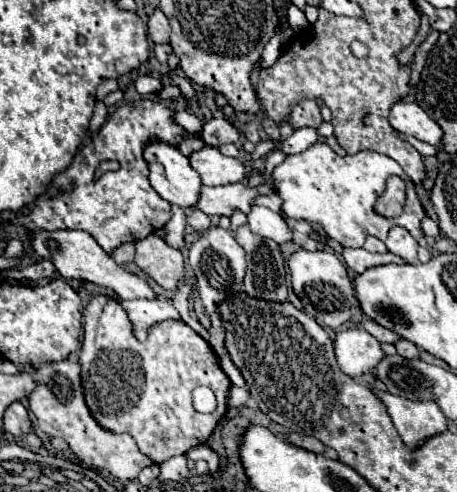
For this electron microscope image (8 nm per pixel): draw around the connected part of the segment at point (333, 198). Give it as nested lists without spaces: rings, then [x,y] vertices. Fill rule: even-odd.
[[[324,140],[300,154],[286,156],[286,160],[272,172],[276,194],[282,198],[282,210],[288,218],[306,220],[324,228],[324,232],[346,248],[362,248],[368,236],[384,240],[394,226],[406,228],[416,240],[424,238],[420,222],[428,216],[416,194],[414,182],[400,168],[400,164],[378,152],[358,152],[338,156]],[[398,176],[406,184],[406,204],[398,218],[384,218],[376,212],[376,200],[386,190],[386,180]]]

